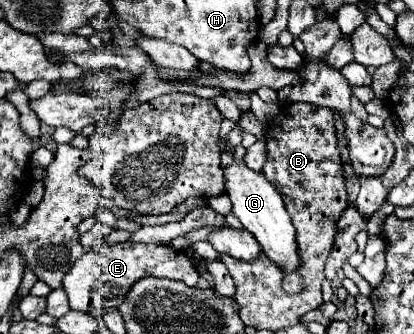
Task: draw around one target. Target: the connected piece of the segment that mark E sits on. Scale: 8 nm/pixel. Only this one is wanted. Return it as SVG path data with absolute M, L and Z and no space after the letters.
M119 243L113 247L105 247L101 253L87 251L81 259L73 263L69 273L63 277L63 289L69 299L69 307L73 311L91 313L93 311L93 297L101 295L103 299L113 297L113 307L125 299L131 285L147 275L167 277L175 281L183 281L185 285L195 285L197 271L195 265L187 259L183 251L175 251L167 245L141 245L141 243Z

